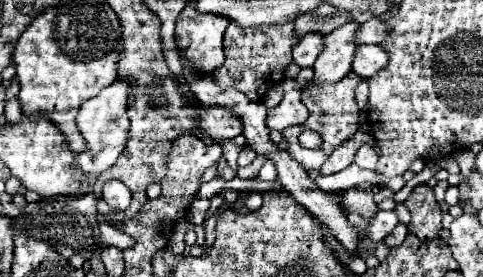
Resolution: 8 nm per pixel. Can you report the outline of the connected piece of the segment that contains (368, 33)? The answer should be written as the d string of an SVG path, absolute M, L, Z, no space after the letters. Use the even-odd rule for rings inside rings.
M374 17L366 23L360 25L358 33L356 33L356 41L362 45L362 43L382 43L386 37L388 37L388 25L386 21L382 21L380 17Z

